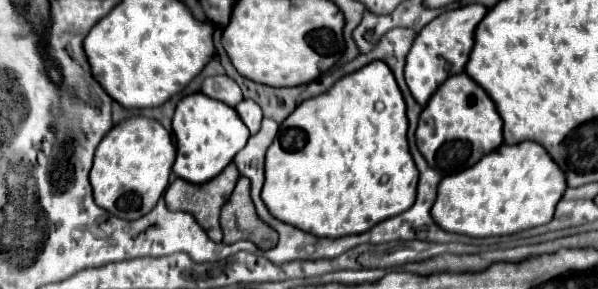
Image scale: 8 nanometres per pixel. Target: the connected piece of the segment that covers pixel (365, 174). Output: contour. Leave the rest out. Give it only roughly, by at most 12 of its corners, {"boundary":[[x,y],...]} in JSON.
{"boundary":[[385,62],[301,102],[261,198],[319,238],[409,210],[419,170]]}

